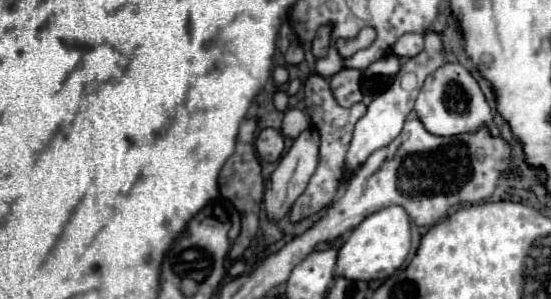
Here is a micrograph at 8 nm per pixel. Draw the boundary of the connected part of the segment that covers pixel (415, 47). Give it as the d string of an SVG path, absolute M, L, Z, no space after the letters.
M403 34L395 44L393 44L393 54L401 58L411 58L419 54L423 48L423 34Z

